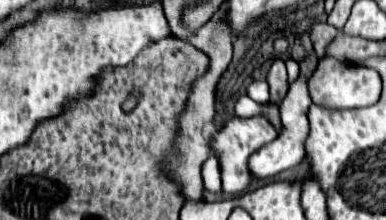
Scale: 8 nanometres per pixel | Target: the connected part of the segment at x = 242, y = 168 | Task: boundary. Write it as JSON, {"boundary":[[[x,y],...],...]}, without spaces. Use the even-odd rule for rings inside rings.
{"boundary":[[[234,117],[220,131],[214,133],[212,147],[214,147],[216,155],[220,157],[222,189],[226,195],[240,197],[242,193],[248,191],[248,187],[254,181],[254,175],[250,173],[250,167],[248,167],[248,159],[256,149],[260,149],[260,145],[266,145],[270,141],[274,141],[274,129],[270,127],[270,123],[264,117],[250,117],[250,119]]]}

